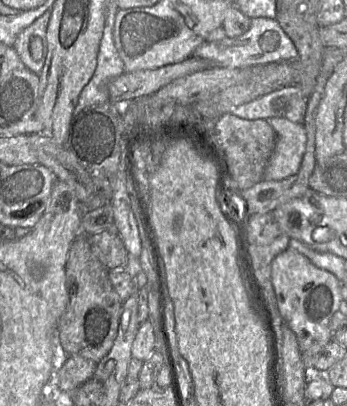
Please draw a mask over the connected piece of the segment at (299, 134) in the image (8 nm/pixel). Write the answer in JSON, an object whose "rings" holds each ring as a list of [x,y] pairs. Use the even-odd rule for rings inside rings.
{"rings":[[[286,118],[266,119],[276,134],[276,143],[263,173],[263,180],[277,181],[296,174],[306,149],[307,135],[303,124]]]}

